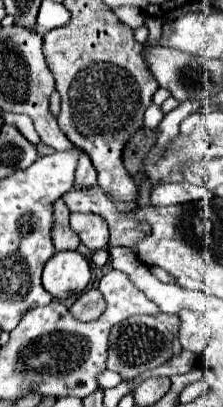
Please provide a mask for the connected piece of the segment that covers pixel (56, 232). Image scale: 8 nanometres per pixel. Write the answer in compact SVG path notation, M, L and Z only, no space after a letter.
M62 199L54 203L54 223L52 223L52 241L56 245L56 251L76 249L80 245L80 237L74 235L70 223L68 223L68 207Z

